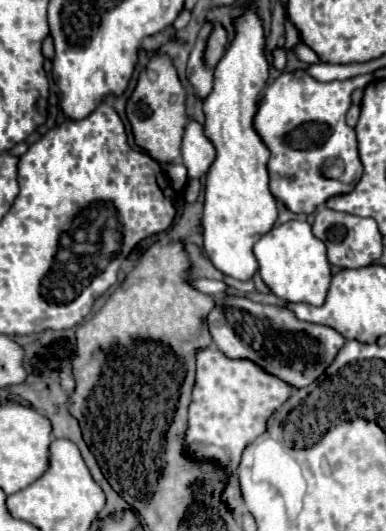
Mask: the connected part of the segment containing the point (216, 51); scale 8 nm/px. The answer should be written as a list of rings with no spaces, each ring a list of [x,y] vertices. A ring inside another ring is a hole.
[[[222,26],[214,28],[212,36],[208,36],[208,48],[204,50],[204,60],[208,60],[208,68],[214,68],[218,64],[218,60],[226,50],[226,44],[228,44],[226,30]]]

